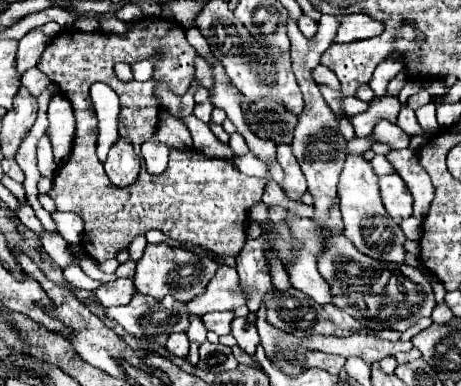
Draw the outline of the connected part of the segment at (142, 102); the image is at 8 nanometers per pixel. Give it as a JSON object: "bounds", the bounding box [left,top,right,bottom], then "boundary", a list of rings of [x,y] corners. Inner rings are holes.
{"bounds":[38,18,266,262],"boundary":[[[142,18],[138,22],[128,24],[128,32],[126,34],[106,34],[102,30],[96,32],[82,32],[82,30],[62,30],[58,36],[52,38],[52,42],[46,46],[38,68],[50,78],[50,82],[54,82],[60,90],[62,96],[66,96],[74,108],[74,116],[76,116],[76,134],[74,134],[74,144],[72,144],[72,152],[68,156],[68,160],[58,168],[54,180],[52,180],[52,190],[48,192],[52,196],[52,200],[56,202],[56,208],[60,212],[74,212],[84,220],[84,240],[82,250],[94,258],[96,262],[104,262],[108,258],[114,258],[120,250],[128,248],[130,242],[136,236],[146,234],[148,230],[156,228],[162,230],[166,236],[178,240],[178,242],[190,242],[190,244],[200,244],[208,250],[212,250],[214,254],[220,256],[238,256],[238,252],[242,250],[242,246],[246,244],[246,218],[250,208],[262,198],[266,180],[264,178],[250,178],[244,176],[242,172],[238,172],[230,160],[218,160],[218,158],[202,158],[196,150],[186,148],[186,150],[172,150],[170,152],[170,162],[168,168],[154,176],[146,170],[145,162],[141,158],[141,170],[136,182],[126,186],[126,188],[118,188],[114,186],[104,168],[102,162],[96,158],[96,138],[98,138],[98,120],[96,120],[96,112],[90,100],[90,86],[92,82],[104,82],[120,97],[120,114],[119,114],[119,134],[128,137],[131,140],[134,151],[139,157],[141,156],[141,146],[152,138],[156,124],[158,124],[158,110],[160,110],[160,102],[154,94],[156,90],[156,82],[166,82],[170,90],[174,90],[174,94],[184,94],[190,86],[190,82],[194,80],[194,48],[186,42],[184,36],[184,28],[178,26],[178,22],[168,20],[168,18]],[[146,58],[156,58],[154,64],[154,78],[148,82],[122,82],[116,72],[114,66],[118,62],[138,62],[138,60],[146,60]]]}

